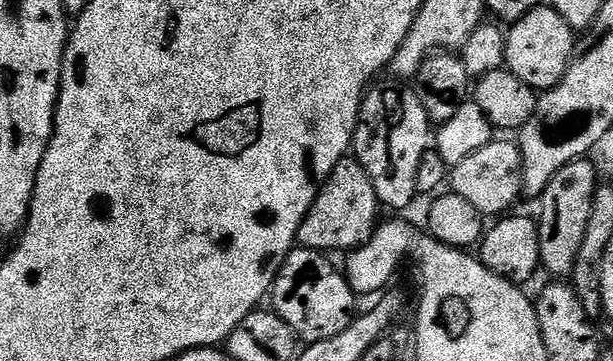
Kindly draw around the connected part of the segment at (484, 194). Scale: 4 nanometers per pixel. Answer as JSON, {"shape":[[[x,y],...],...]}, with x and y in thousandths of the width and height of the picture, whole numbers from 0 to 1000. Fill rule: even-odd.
{"shape":[[[806,388],[799,399],[793,399],[793,410],[780,410],[780,421],[773,421],[773,432],[760,432],[760,443],[754,443],[754,454],[736,463],[736,535],[754,543],[754,554],[763,557],[768,571],[780,576],[783,593],[791,598],[827,596],[840,573],[835,568],[852,548],[853,452],[848,407],[840,391]]]}

